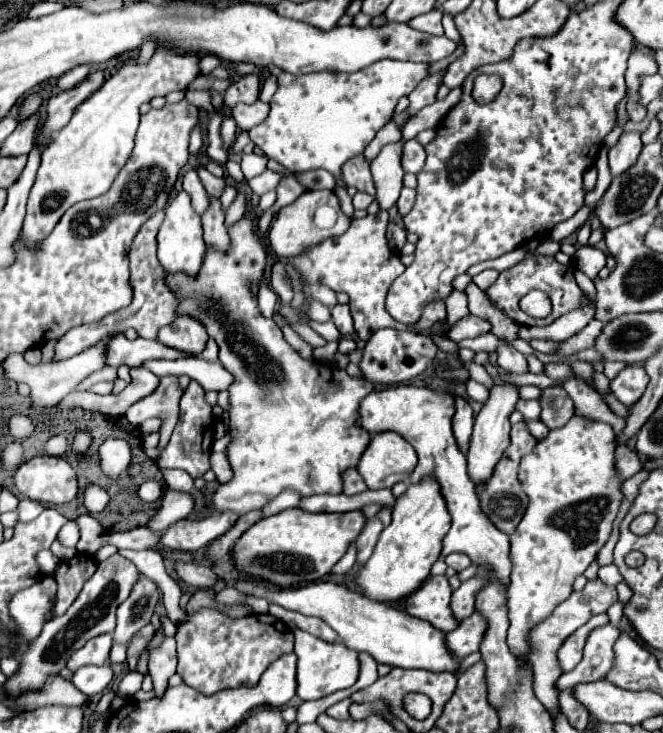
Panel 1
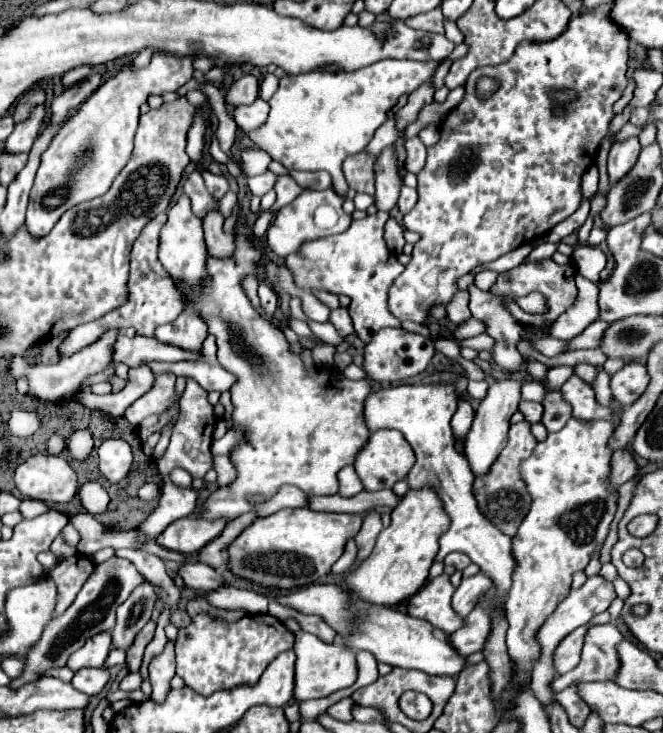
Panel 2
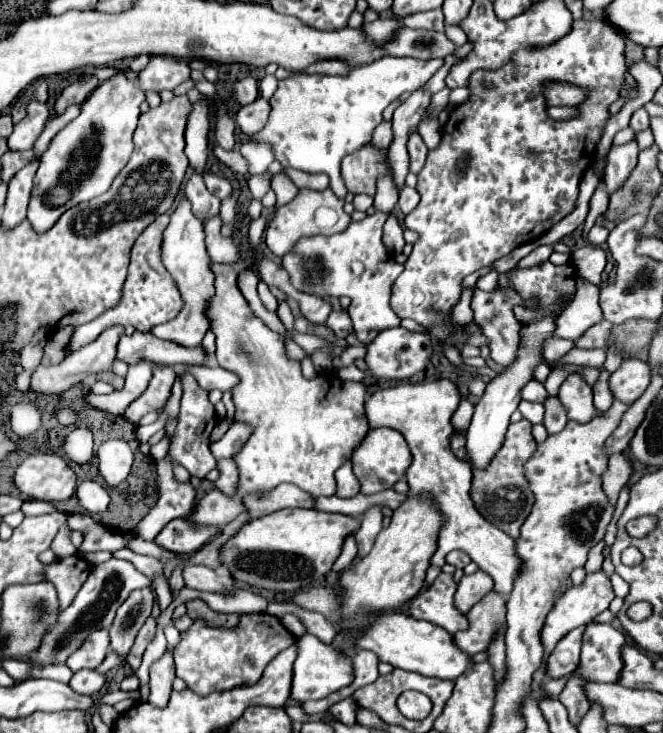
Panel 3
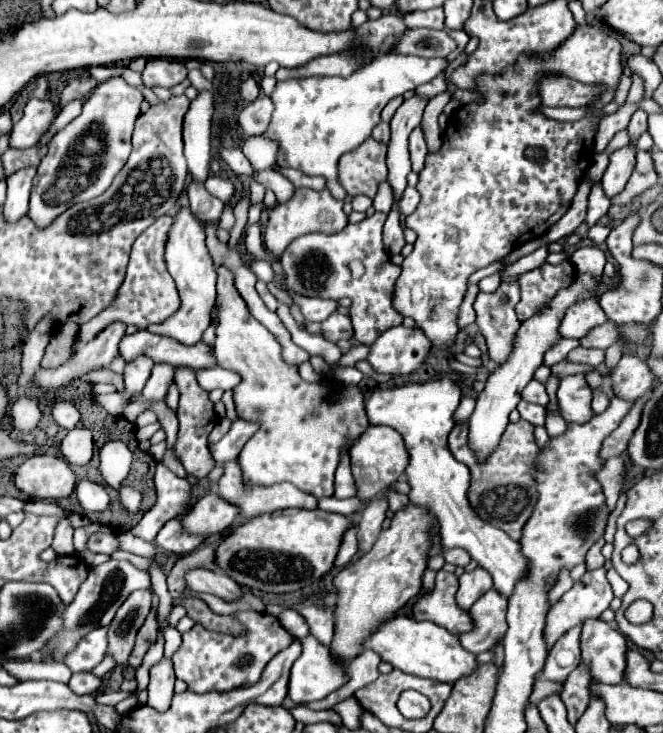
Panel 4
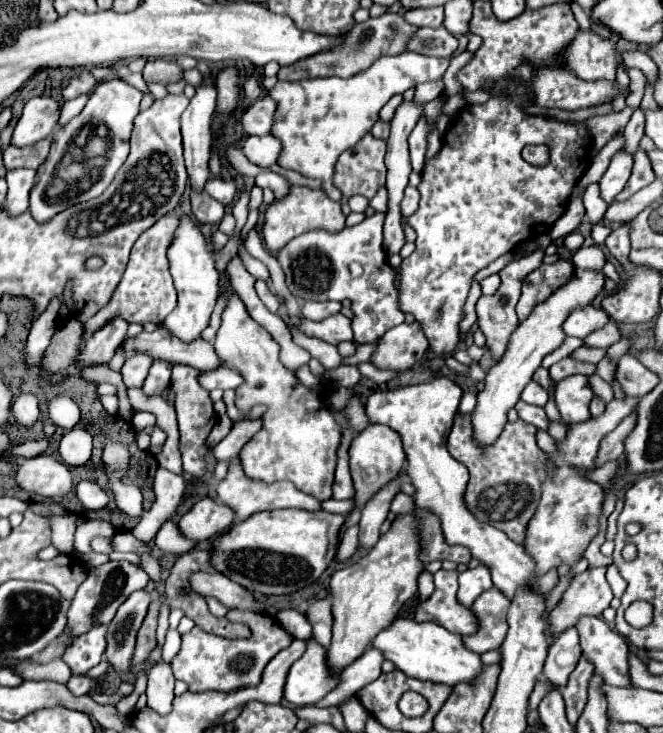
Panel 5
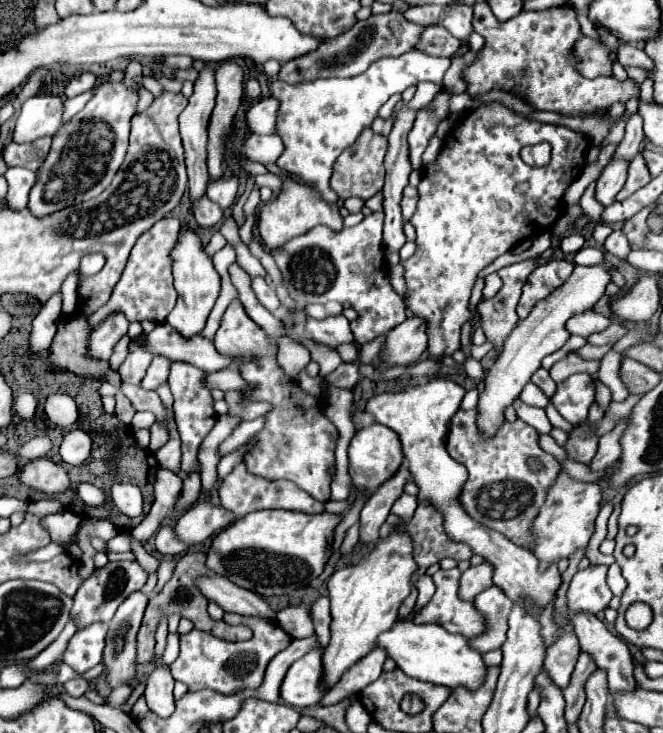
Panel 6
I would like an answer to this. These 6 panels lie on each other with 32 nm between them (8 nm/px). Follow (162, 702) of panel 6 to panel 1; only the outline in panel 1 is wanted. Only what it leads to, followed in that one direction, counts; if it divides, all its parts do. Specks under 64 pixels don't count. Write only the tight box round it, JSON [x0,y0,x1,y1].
[148,636,176,698]

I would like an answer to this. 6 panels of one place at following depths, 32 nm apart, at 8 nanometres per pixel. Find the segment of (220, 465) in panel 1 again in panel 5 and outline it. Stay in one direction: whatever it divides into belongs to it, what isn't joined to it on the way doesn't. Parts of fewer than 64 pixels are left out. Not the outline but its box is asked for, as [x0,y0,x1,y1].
[218,462,320,520]

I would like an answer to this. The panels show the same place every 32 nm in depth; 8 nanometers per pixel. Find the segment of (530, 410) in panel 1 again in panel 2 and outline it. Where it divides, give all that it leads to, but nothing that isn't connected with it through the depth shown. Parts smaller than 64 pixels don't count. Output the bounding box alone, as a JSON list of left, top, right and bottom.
[518,400,544,422]

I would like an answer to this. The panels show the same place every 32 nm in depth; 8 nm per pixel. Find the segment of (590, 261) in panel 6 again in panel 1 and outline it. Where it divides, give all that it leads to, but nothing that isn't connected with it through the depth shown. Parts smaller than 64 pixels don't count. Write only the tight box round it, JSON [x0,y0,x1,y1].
[574,246,606,280]

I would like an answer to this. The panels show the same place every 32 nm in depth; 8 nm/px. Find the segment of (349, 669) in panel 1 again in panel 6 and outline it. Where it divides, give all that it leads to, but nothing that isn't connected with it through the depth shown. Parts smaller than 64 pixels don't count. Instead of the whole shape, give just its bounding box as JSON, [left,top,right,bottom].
[280,648,322,710]

